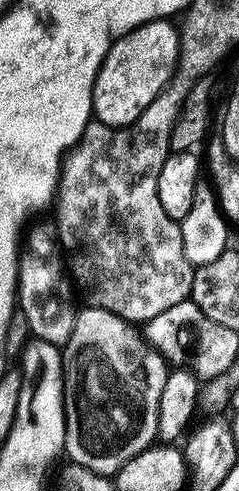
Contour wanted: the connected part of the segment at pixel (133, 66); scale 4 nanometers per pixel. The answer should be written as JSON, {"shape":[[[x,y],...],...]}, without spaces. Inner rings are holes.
{"shape":[[[156,19],[150,23],[139,25],[131,33],[119,37],[111,45],[107,57],[103,57],[103,65],[93,86],[93,113],[98,123],[109,127],[130,127],[134,121],[159,97],[159,93],[173,79],[177,70],[177,58],[181,52],[181,37],[176,26],[172,27],[169,19]]]}

